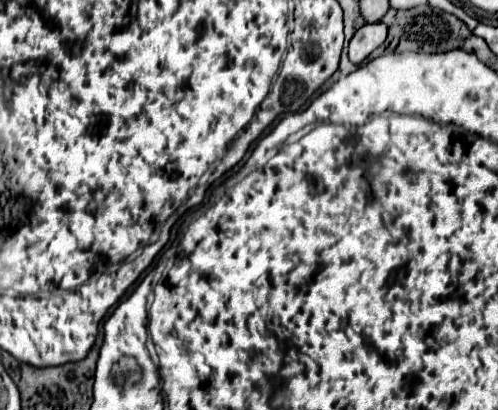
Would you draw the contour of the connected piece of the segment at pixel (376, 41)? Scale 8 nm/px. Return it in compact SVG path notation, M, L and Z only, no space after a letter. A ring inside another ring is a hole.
M366 23L364 27L360 27L354 33L348 47L350 61L360 65L374 49L378 49L384 43L386 33L388 33L388 27L384 23Z

